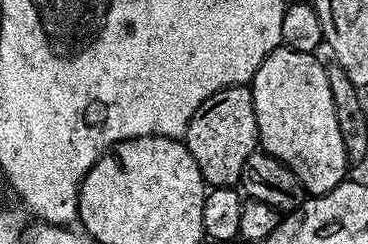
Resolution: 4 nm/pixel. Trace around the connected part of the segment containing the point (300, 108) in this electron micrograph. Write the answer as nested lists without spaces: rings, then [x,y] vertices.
[[[281,45],[261,61],[249,84],[257,117],[259,147],[293,169],[308,196],[329,193],[329,189],[344,182],[349,175],[326,66],[315,58],[314,54]]]

